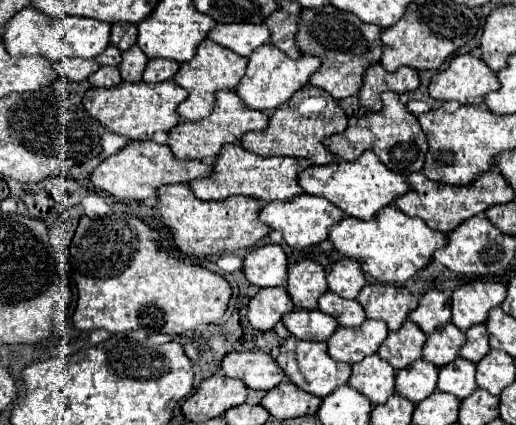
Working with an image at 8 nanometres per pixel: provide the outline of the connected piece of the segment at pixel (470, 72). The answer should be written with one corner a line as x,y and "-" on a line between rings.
456,56
450,66
432,78
430,96
436,100
458,100
460,104
474,104
478,98
500,88
496,72
478,56

